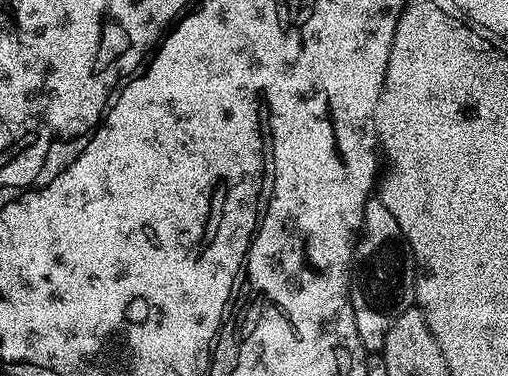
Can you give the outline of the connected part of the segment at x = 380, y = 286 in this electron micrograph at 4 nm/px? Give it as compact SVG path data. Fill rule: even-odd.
M370 197L365 202L363 221L357 237L357 246L353 248L353 266L349 269L349 300L355 313L355 329L359 329L359 341L366 352L384 352L387 333L391 325L404 311L414 306L415 296L419 290L419 264L413 259L413 250L391 209L383 205L379 197Z

